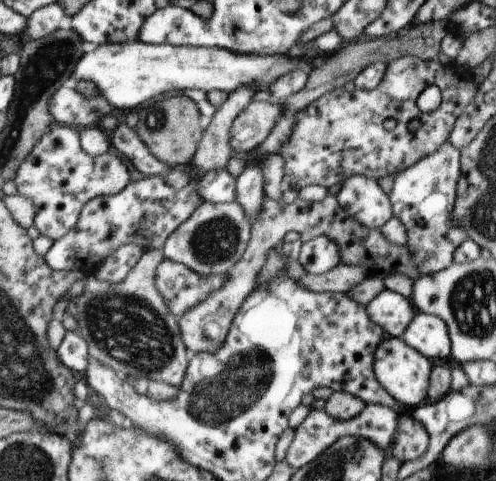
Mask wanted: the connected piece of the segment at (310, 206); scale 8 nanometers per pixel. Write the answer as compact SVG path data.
M327 195L321 202L306 202L297 198L289 205L281 205L265 197L259 217L251 222L251 240L248 242L248 247L240 261L228 271L228 280L220 289L210 293L200 305L193 306L193 309L178 319L181 339L184 340L185 347L190 353L211 355L224 344L237 310L256 288L256 277L267 254L273 248L277 248L288 231L296 231L300 235L301 242L320 235L327 236L339 248L340 263L359 266L366 271L365 278L377 276L383 279L394 273L413 280L420 276L416 270L417 266L412 262L412 253L406 245L392 244L376 229L360 226L355 219L345 214L336 202L336 196Z

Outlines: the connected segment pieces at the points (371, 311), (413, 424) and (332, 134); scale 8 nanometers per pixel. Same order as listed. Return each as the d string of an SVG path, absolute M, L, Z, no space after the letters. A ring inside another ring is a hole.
M388 289L381 290L363 306L369 321L378 325L388 337L399 337L413 318L411 302Z
M407 410L399 413L399 426L389 453L401 463L419 459L427 450L427 434Z
M410 55L391 58L383 79L375 89L355 88L353 92L345 92L343 88L337 88L311 102L302 113L293 114L294 124L290 138L281 146L279 152L284 159L283 184L291 185L298 190L308 185L319 185L328 189L336 182L345 181L354 175L375 180L385 174L392 176L421 158L435 153L439 146L448 140L456 119L472 102L476 90L477 86L469 76L463 75L458 78L455 76L455 70L449 65L442 66L436 63L432 65ZM429 86L435 86L439 90L440 104L436 110L425 113L417 108L415 100ZM385 120L394 120L395 128L385 130L383 128ZM412 120L419 123L419 128L415 132L409 132L407 128Z

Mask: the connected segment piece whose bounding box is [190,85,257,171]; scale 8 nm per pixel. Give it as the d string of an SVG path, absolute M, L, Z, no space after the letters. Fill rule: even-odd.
M251 85L240 86L227 93L227 99L216 109L196 153L190 160L190 167L203 171L225 167L231 157L229 147L229 128L233 120L250 104L257 88Z

